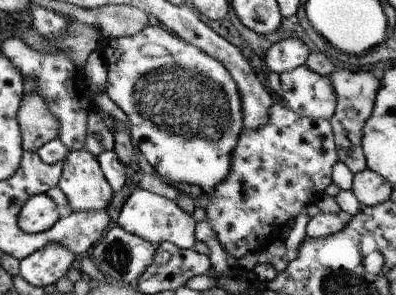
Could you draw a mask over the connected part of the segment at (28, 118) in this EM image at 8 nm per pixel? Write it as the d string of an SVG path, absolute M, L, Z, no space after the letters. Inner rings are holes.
M28 79L28 83L24 83L19 121L23 128L24 151L38 152L43 145L58 138L60 123L48 109L44 97L38 93L34 79Z

